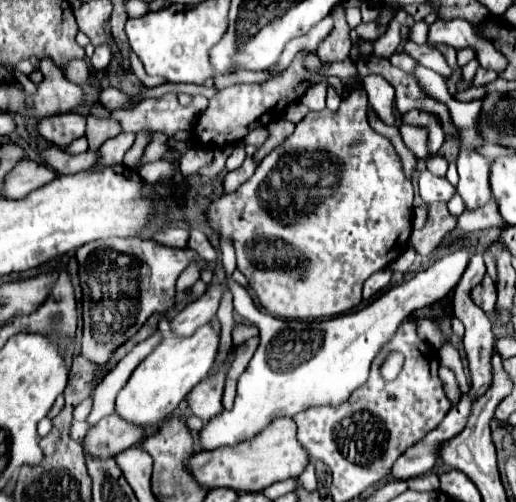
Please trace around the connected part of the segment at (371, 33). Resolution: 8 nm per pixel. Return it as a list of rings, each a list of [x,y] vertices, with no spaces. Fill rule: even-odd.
[[[361,23],[357,27],[357,35],[363,37],[363,39],[369,39],[369,41],[377,41],[377,37],[387,31],[387,27],[383,25],[377,25],[377,23]]]

